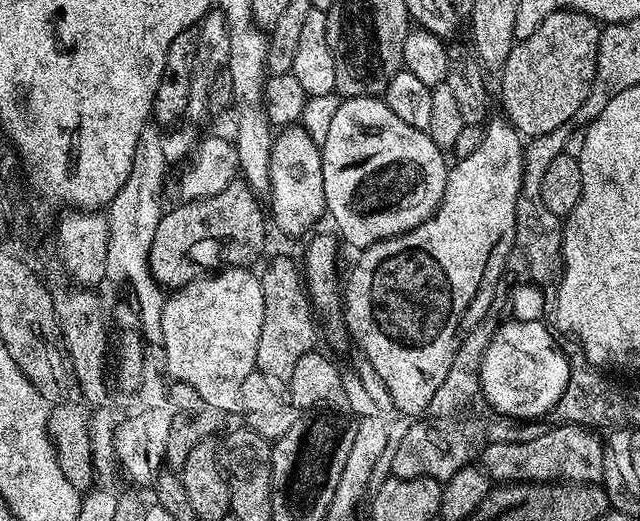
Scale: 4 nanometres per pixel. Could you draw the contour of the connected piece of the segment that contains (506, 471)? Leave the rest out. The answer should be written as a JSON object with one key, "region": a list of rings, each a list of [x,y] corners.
{"region":[[[561,423],[549,426],[549,431],[536,435],[533,439],[517,438],[515,443],[491,443],[480,455],[479,462],[487,471],[489,480],[497,484],[505,483],[595,483],[603,484],[604,463],[606,467],[606,447],[597,432],[578,423]]]}

